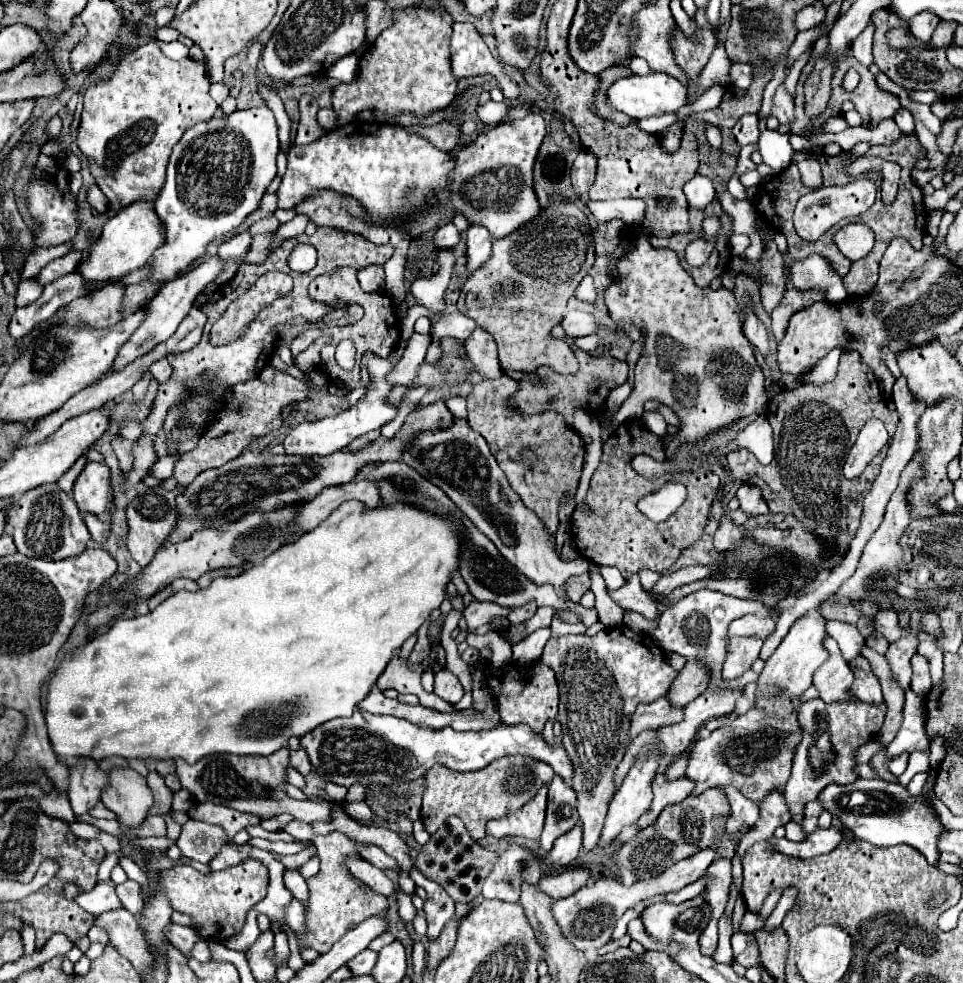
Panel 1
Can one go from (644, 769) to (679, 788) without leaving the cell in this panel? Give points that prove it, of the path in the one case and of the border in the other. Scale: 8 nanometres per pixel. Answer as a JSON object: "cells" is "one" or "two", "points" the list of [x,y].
{"cells":"two","points":[[636,825],[637,820],[646,811],[648,811],[650,805],[652,804],[652,781],[655,779],[656,773],[658,772]]}

